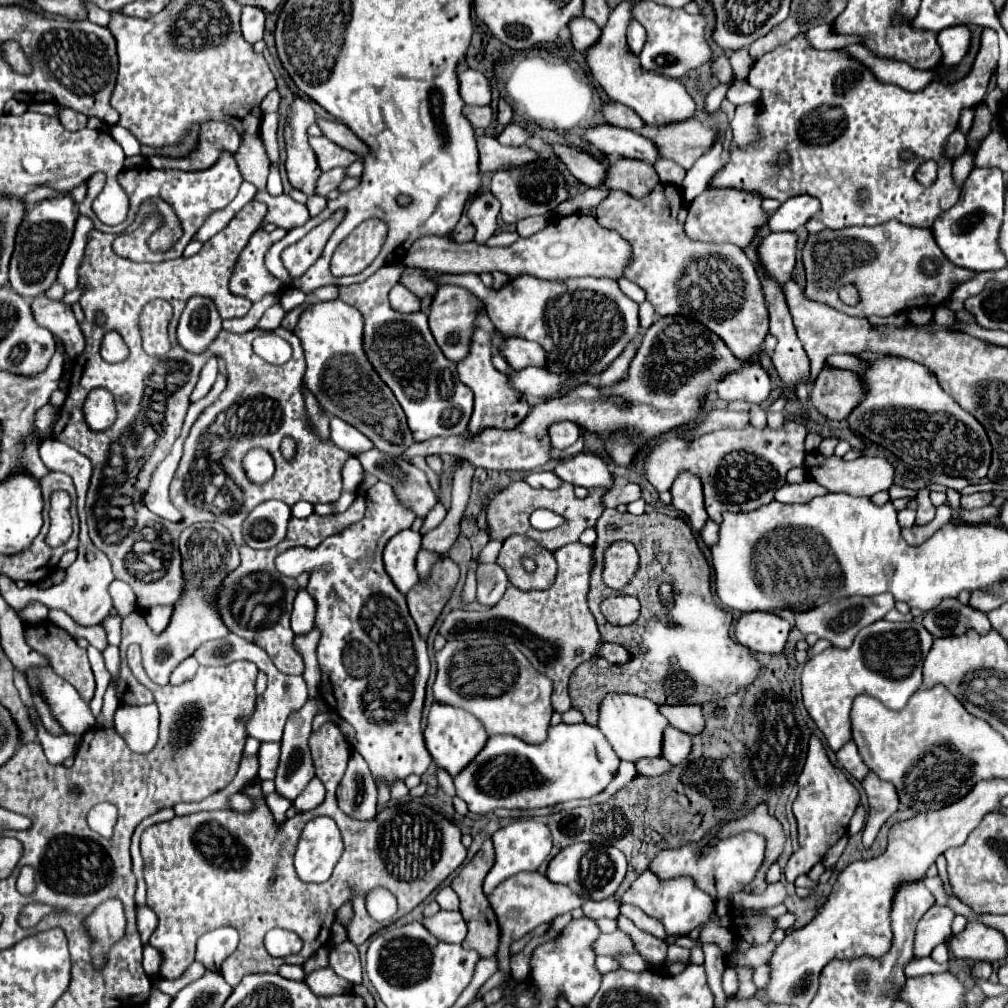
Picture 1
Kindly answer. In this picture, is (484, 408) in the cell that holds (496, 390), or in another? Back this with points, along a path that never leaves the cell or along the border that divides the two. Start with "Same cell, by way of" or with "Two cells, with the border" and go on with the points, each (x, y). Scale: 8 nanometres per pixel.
Same cell, by way of (492, 403)

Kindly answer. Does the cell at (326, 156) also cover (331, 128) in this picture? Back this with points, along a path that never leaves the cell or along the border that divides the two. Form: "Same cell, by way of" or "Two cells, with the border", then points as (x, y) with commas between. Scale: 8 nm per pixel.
Two cells, with the border (323, 136), (359, 157)

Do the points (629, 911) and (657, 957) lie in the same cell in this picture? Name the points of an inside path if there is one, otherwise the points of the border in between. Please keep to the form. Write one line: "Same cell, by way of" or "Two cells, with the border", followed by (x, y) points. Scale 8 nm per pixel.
Two cells, with the border (620, 915), (628, 917), (639, 929), (642, 929), (643, 931), (646, 931), (647, 933), (650, 933), (651, 935), (658, 937), (658, 939), (665, 940)

